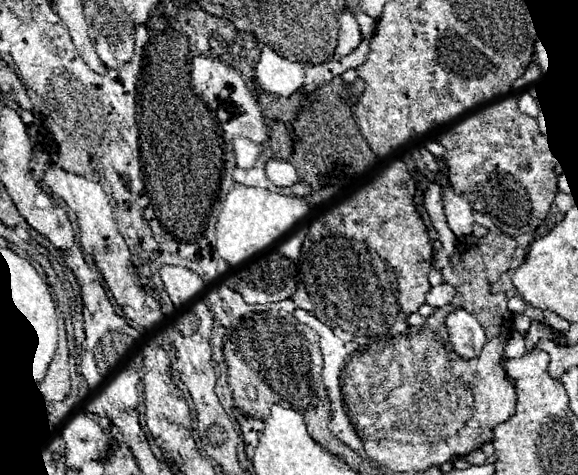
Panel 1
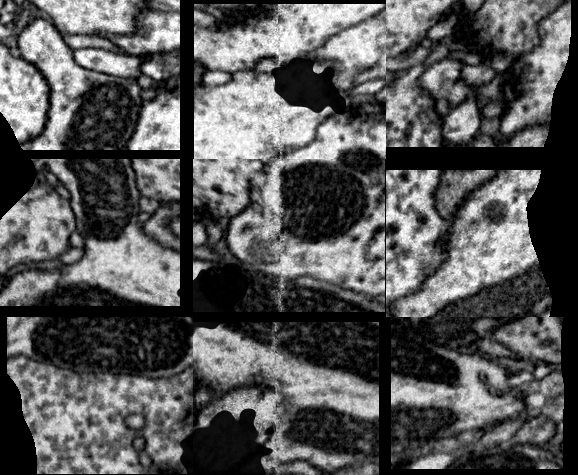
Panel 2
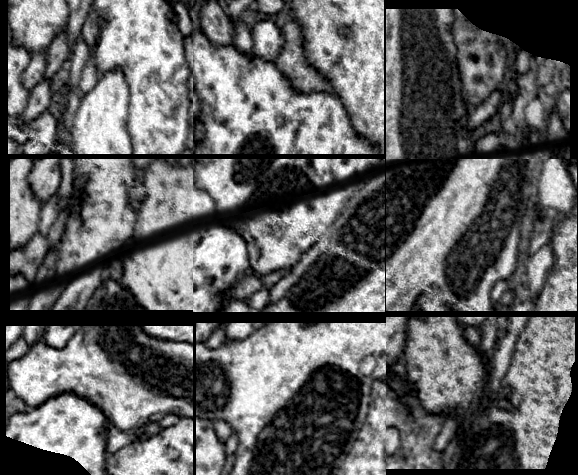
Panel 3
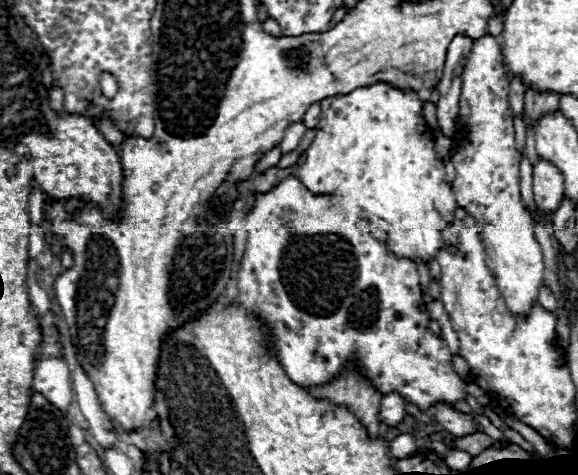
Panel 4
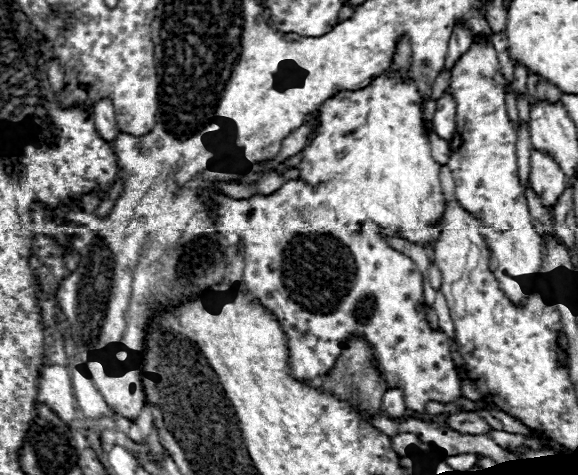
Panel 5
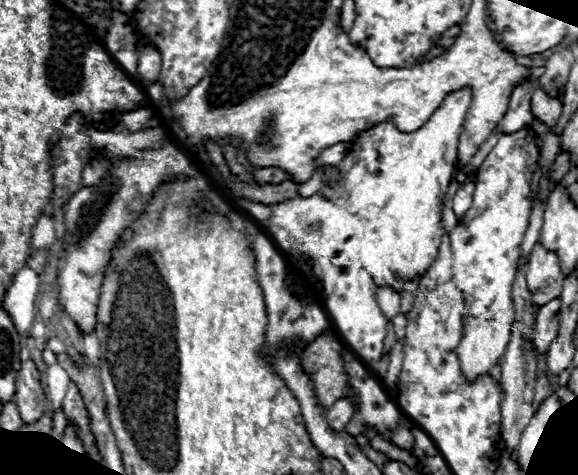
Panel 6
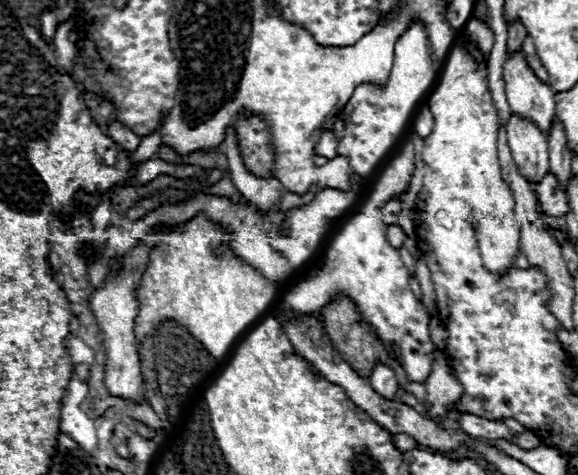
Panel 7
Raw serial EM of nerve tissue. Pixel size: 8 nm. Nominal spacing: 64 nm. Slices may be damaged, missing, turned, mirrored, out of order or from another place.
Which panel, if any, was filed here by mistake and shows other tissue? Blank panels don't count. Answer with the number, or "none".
1

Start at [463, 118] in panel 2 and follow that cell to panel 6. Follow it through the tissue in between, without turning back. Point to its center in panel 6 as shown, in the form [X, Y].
[339, 415]

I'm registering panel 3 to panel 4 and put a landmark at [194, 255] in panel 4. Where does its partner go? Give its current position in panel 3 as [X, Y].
[378, 240]

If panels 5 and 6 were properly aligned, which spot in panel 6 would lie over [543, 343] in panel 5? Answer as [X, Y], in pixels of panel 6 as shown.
[477, 437]

